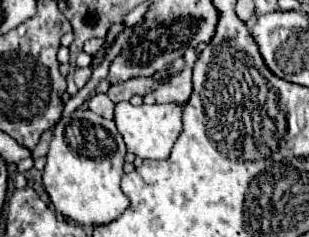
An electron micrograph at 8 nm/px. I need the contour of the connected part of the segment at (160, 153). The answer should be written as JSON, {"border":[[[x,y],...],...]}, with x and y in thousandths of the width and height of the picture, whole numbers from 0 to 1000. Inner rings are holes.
{"border":[[[385,430],[372,447],[372,523],[405,591],[411,641],[456,675],[528,675],[547,658],[579,557],[586,557],[586,447],[573,439],[456,439],[424,447],[417,430]]]}

